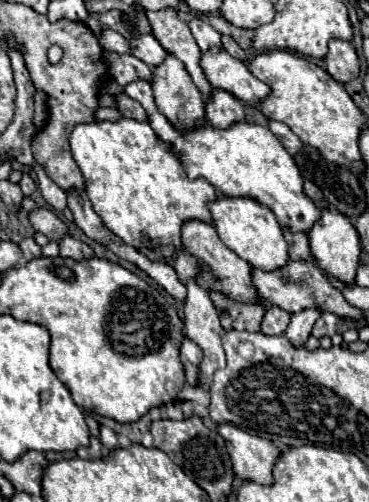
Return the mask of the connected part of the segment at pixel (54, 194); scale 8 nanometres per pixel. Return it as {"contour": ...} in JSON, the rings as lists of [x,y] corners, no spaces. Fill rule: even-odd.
{"contour":[[[36,163],[34,165],[34,173],[38,175],[38,183],[40,183],[40,191],[46,202],[56,211],[62,211],[66,207],[66,193],[48,177],[46,169]]]}

